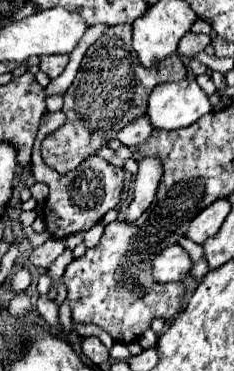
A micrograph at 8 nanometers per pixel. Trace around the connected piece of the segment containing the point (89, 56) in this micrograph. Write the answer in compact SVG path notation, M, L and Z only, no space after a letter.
M115 25L109 27L85 53L79 73L73 85L65 93L65 123L49 133L43 139L41 153L49 167L57 173L73 171L83 159L93 155L99 147L107 145L107 141L115 139L115 135L133 119L145 115L147 99L155 85L167 81L185 79L187 69L179 55L171 53L167 59L155 63L155 67L147 69L139 63L137 53L131 45L131 25Z

